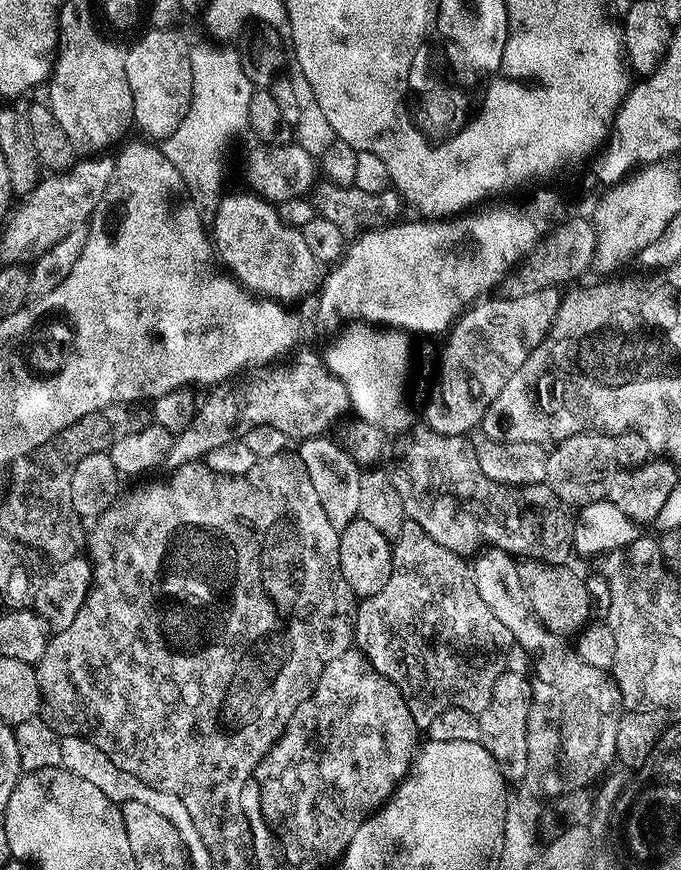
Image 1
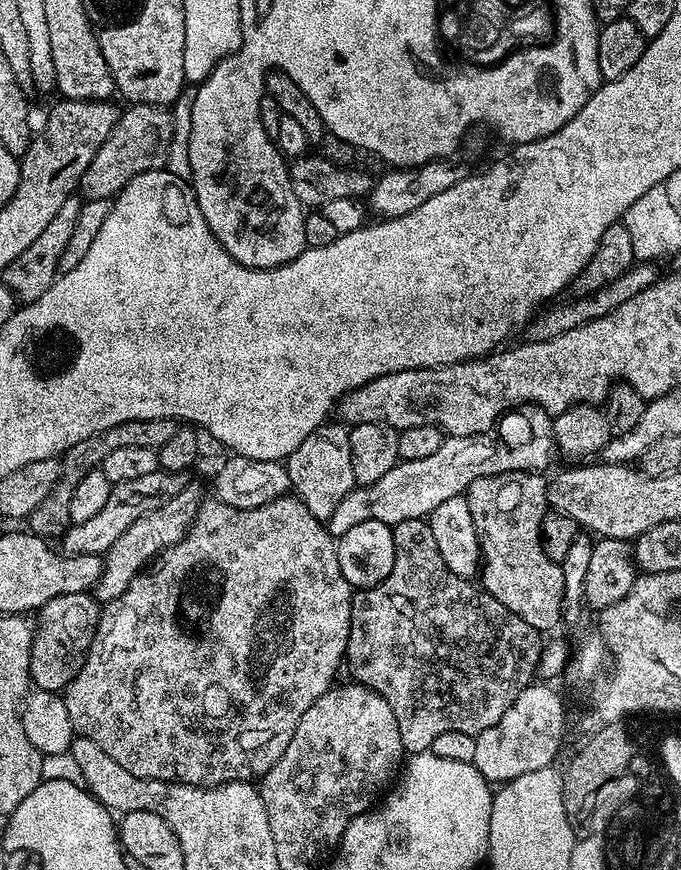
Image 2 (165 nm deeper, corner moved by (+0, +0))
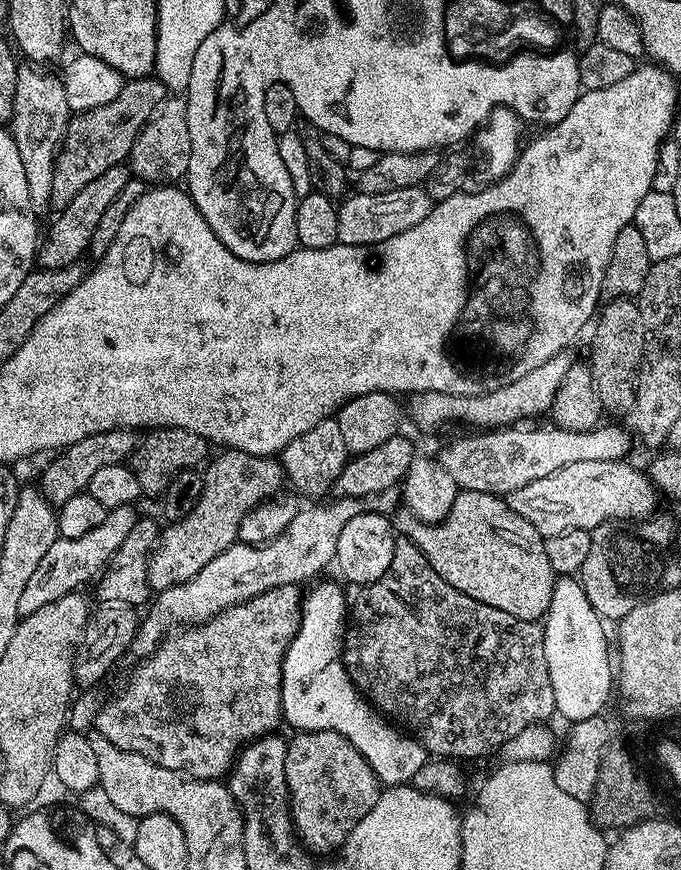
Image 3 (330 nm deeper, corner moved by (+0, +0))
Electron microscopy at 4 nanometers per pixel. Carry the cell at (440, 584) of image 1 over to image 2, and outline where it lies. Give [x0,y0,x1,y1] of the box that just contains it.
[346,519,542,754]

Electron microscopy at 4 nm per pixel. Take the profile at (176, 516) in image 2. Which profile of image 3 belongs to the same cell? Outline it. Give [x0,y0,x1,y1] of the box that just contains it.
[148,448,285,593]

